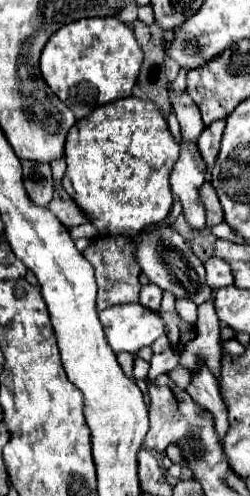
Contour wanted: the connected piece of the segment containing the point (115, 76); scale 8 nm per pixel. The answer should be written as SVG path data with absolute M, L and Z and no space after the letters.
M92 17L62 25L44 45L40 73L48 87L66 103L76 119L110 101L132 95L142 65L142 49L128 25L116 17Z

